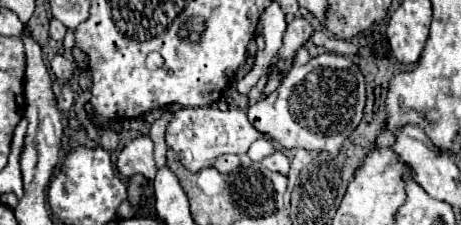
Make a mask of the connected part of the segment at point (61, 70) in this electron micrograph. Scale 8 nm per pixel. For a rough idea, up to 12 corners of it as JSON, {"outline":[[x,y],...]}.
{"outline":[[57,53],[51,59],[51,71],[59,81],[69,81],[75,63]]}

